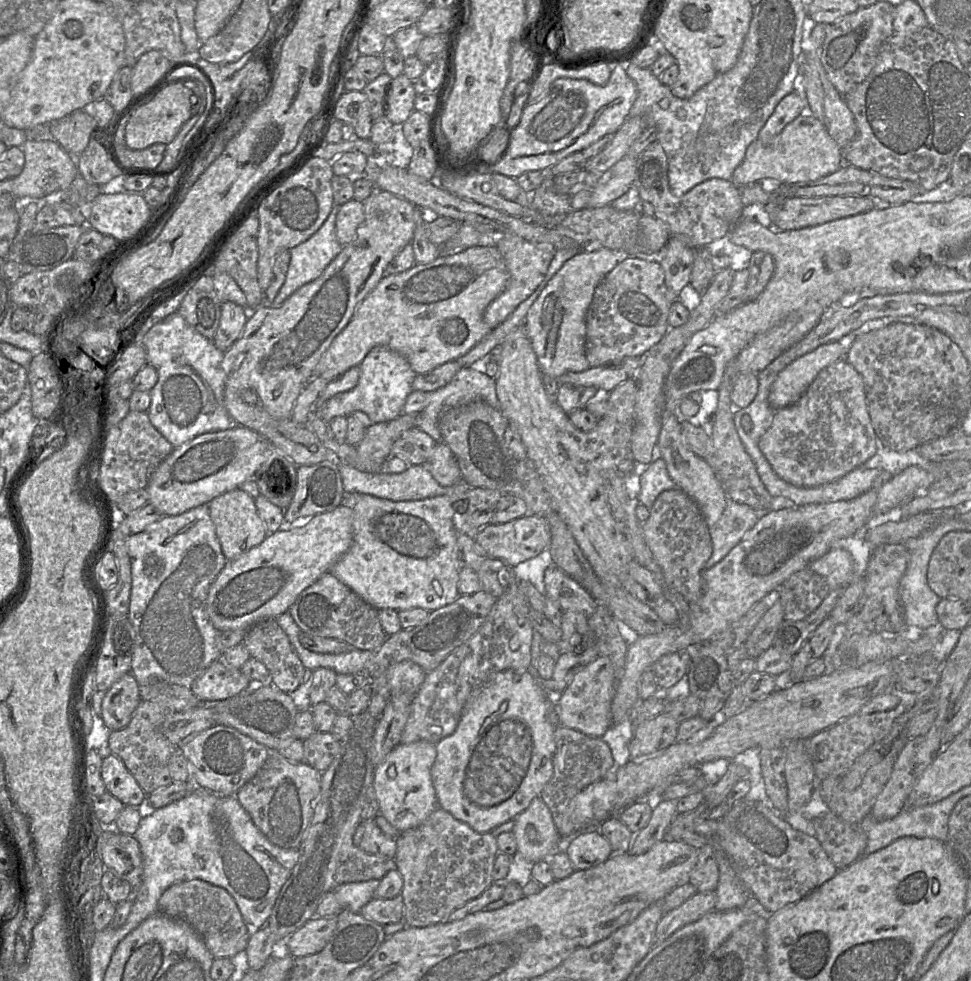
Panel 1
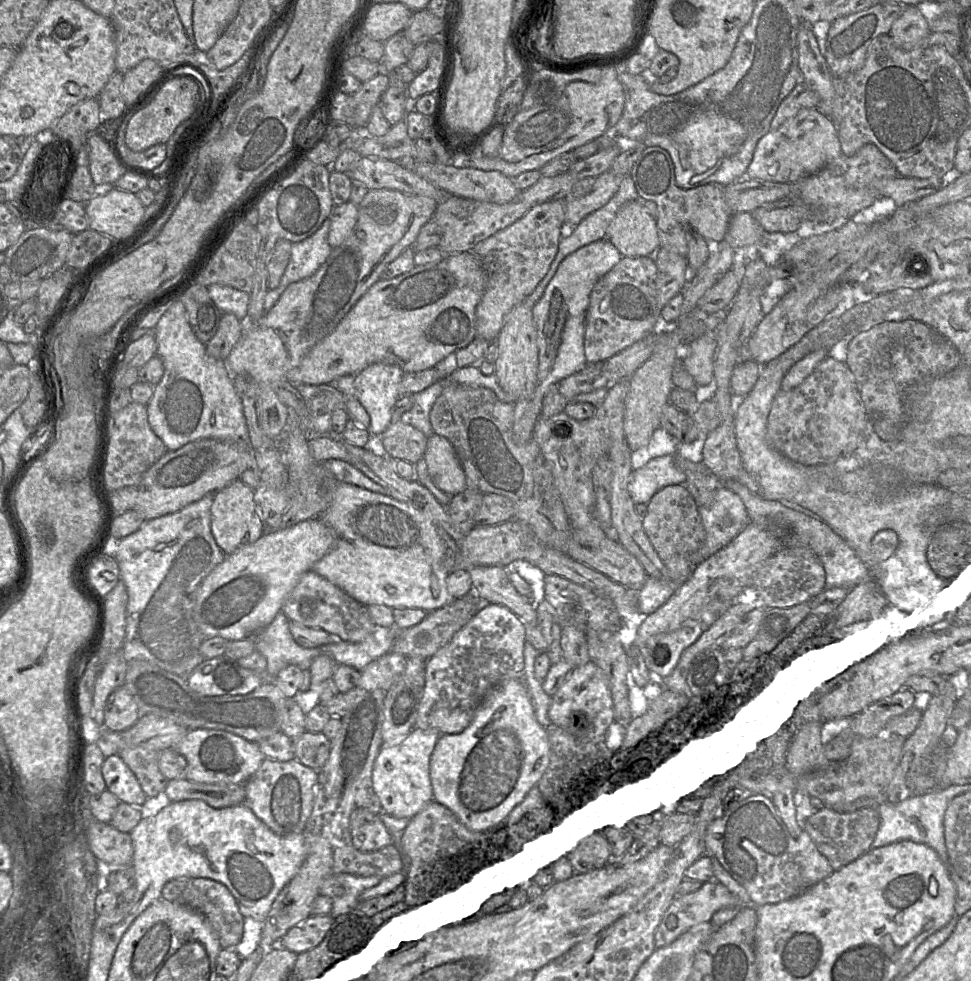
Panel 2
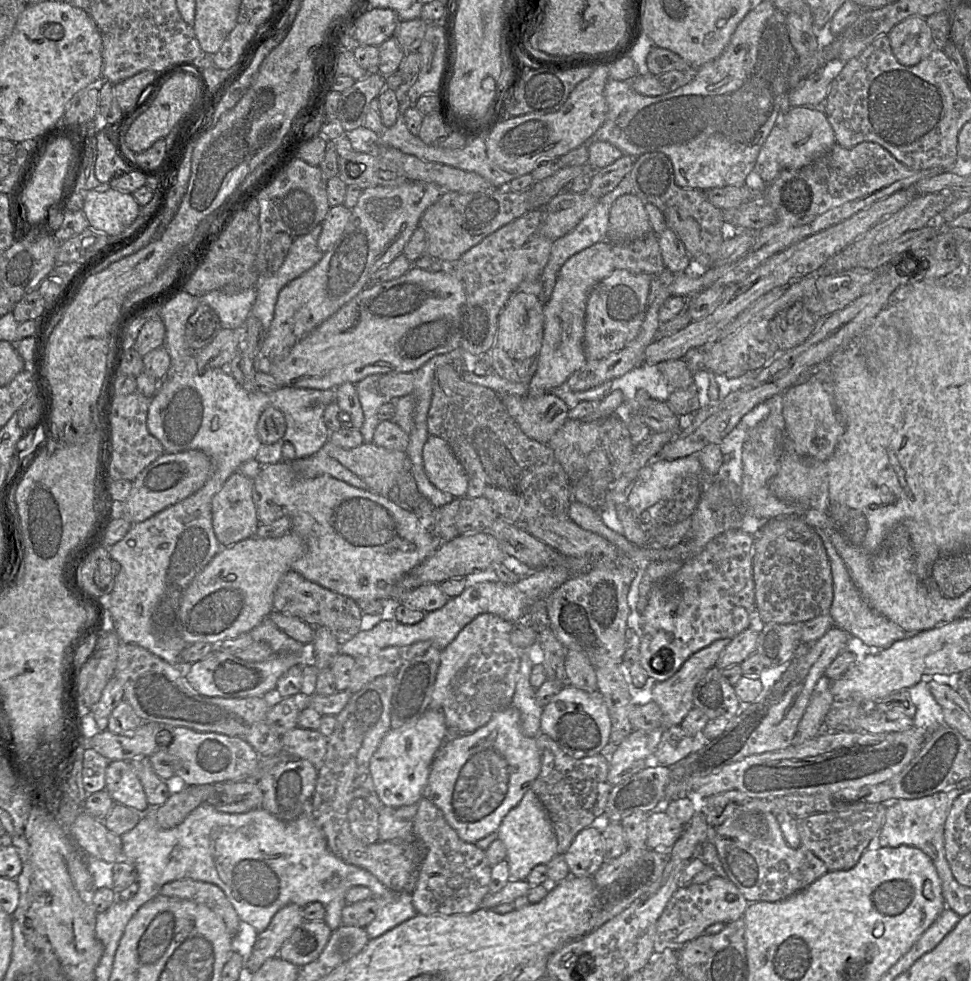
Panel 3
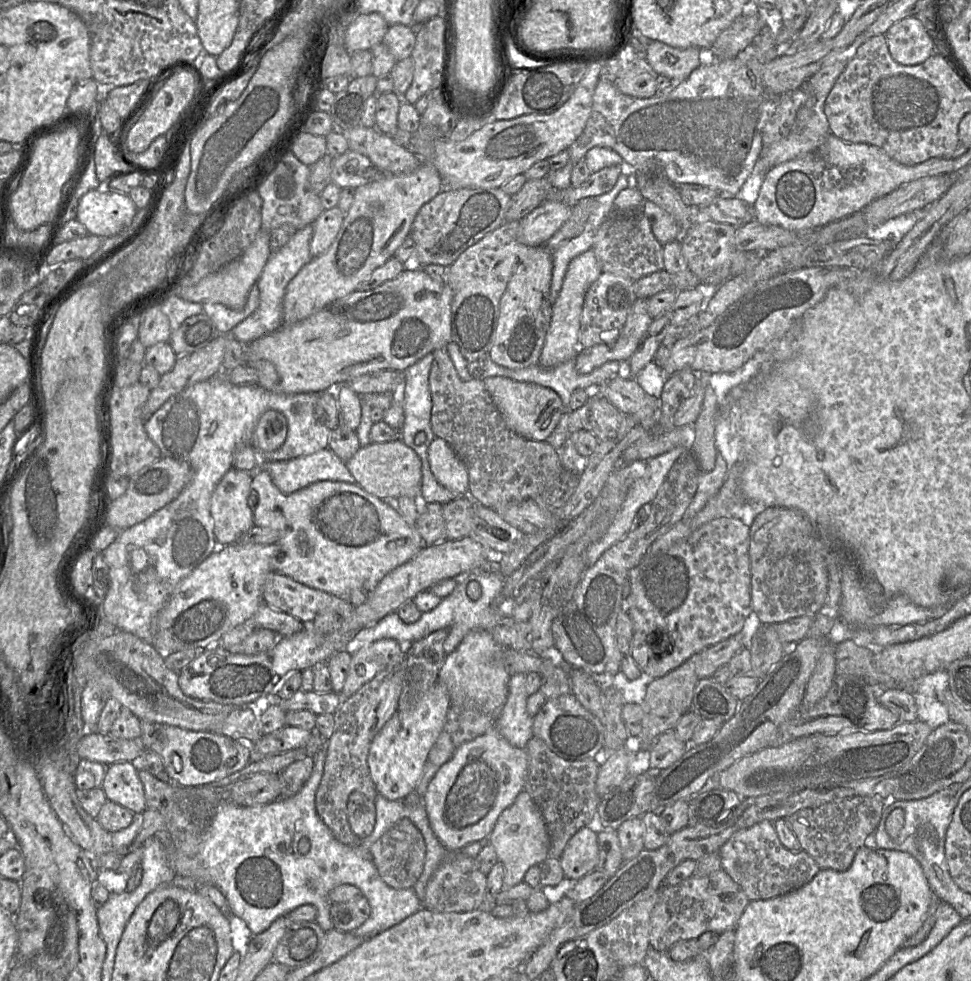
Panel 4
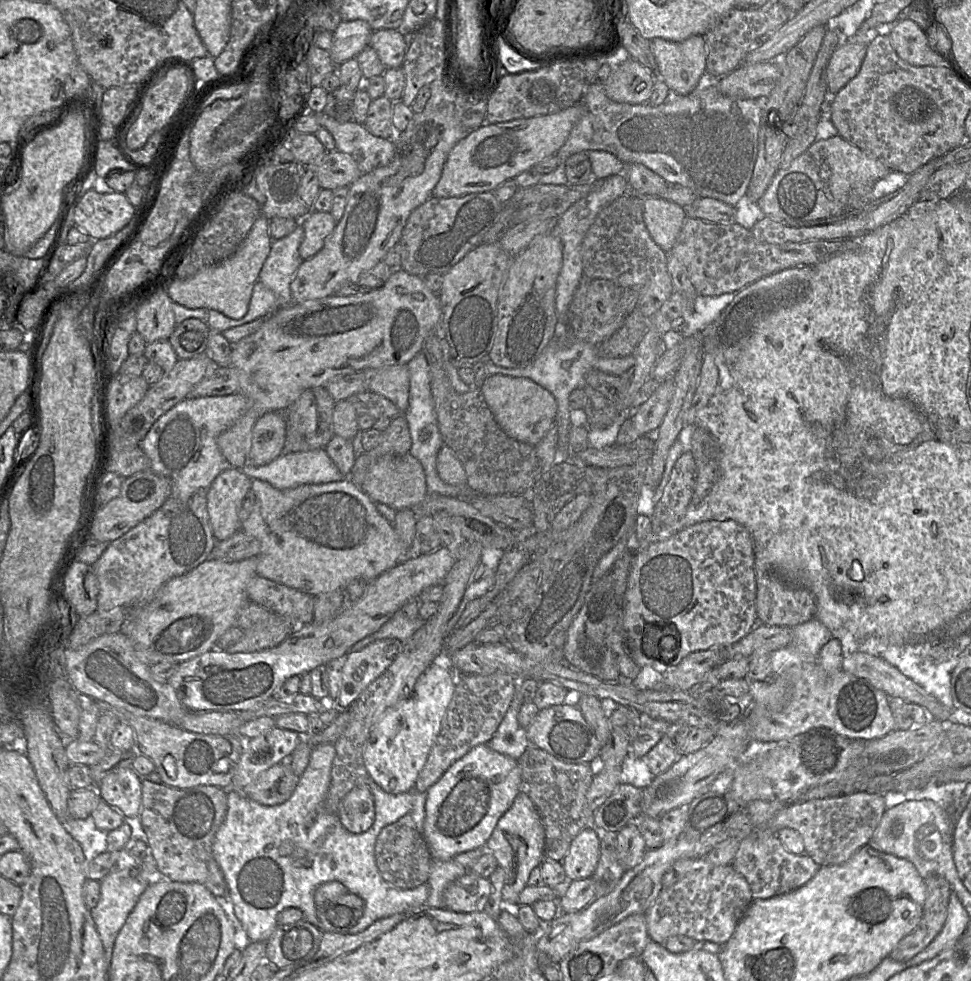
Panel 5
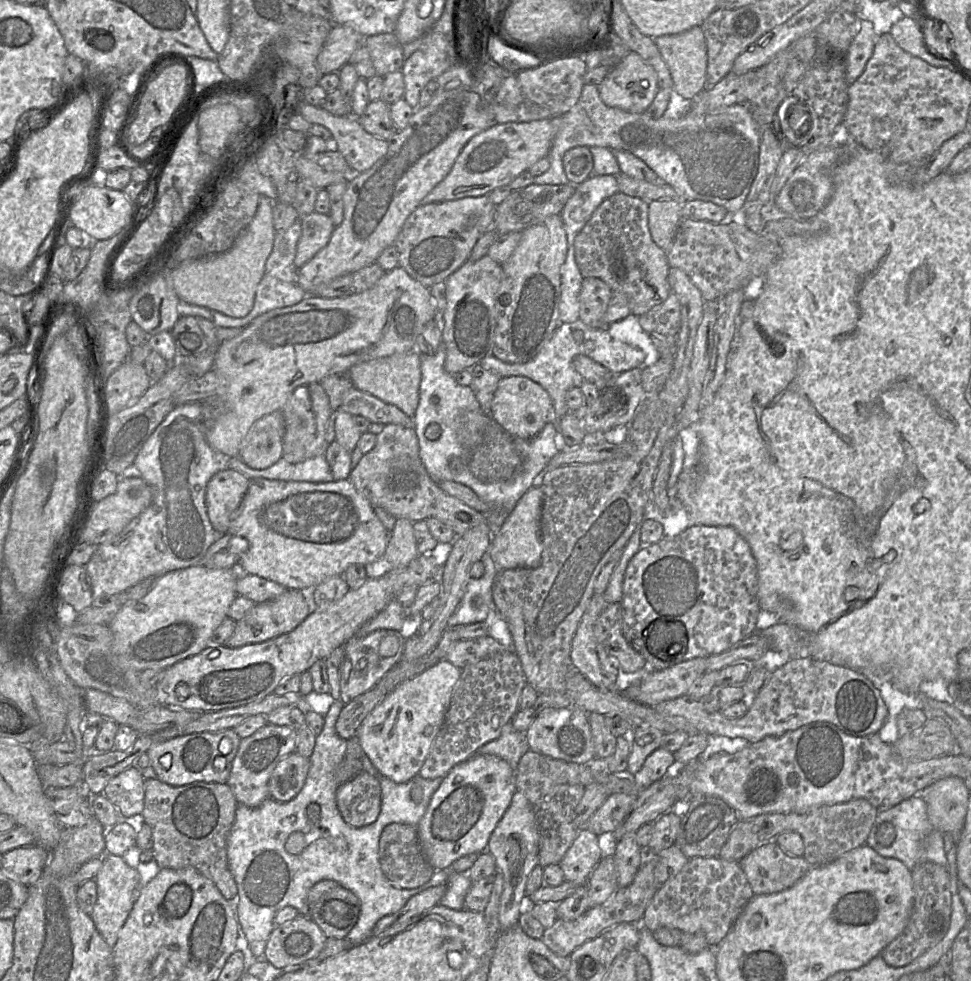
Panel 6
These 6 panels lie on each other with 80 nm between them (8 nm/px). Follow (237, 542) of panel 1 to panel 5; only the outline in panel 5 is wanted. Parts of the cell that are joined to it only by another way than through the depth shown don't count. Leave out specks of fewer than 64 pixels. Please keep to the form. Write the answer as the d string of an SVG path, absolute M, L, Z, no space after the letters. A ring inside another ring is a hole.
M228 466L212 482L207 510L216 542L240 530L243 502L250 493L252 479L240 469Z

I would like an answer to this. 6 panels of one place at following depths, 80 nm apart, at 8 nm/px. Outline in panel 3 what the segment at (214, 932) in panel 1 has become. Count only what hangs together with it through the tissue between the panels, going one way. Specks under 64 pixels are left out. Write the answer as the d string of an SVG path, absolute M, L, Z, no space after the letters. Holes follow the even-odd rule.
M180 879L163 885L160 894L203 904L222 918L232 938L238 933L240 919L225 893L215 884Z

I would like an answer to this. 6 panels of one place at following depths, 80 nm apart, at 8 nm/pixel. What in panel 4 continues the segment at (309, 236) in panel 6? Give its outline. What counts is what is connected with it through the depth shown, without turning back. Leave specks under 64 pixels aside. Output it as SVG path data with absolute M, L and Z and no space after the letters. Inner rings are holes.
M339 207L324 210L311 224L313 236L310 241L310 252L313 258L325 253L336 238L346 213Z

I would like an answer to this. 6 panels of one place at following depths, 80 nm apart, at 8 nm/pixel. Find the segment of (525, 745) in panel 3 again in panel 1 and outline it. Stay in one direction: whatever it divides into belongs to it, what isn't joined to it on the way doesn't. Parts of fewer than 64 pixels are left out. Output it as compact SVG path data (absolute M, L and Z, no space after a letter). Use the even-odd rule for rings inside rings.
M512 669L492 674L481 686L475 689L467 699L456 730L449 736L444 737L436 744L436 758L431 768L432 782L435 788L438 806L448 811L456 819L467 823L479 833L486 833L493 830L502 823L514 819L524 811L533 798L541 795L541 791L553 775L553 756L556 751L554 738L555 726L549 721L549 708L555 702L555 694L541 687L534 677L528 672L517 672Z

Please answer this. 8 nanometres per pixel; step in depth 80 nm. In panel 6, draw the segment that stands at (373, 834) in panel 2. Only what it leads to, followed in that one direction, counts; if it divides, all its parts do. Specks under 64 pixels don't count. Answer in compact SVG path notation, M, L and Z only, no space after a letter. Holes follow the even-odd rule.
M362 771L341 784L336 792L337 808L348 825L360 828L376 821L381 809L380 782Z

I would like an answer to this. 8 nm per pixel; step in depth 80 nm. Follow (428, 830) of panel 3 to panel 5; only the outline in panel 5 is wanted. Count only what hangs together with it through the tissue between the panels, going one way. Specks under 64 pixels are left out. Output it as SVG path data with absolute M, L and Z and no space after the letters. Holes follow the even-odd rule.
M472 870L449 883L443 893L446 909L454 912L482 912L491 892L489 878L484 878Z

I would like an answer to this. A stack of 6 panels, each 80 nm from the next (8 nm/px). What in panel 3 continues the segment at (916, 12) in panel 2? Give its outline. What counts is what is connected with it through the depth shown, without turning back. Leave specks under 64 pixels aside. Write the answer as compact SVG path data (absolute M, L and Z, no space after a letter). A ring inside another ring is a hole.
M920 16L907 17L893 26L887 36L894 56L905 66L918 64L934 49L930 28Z

